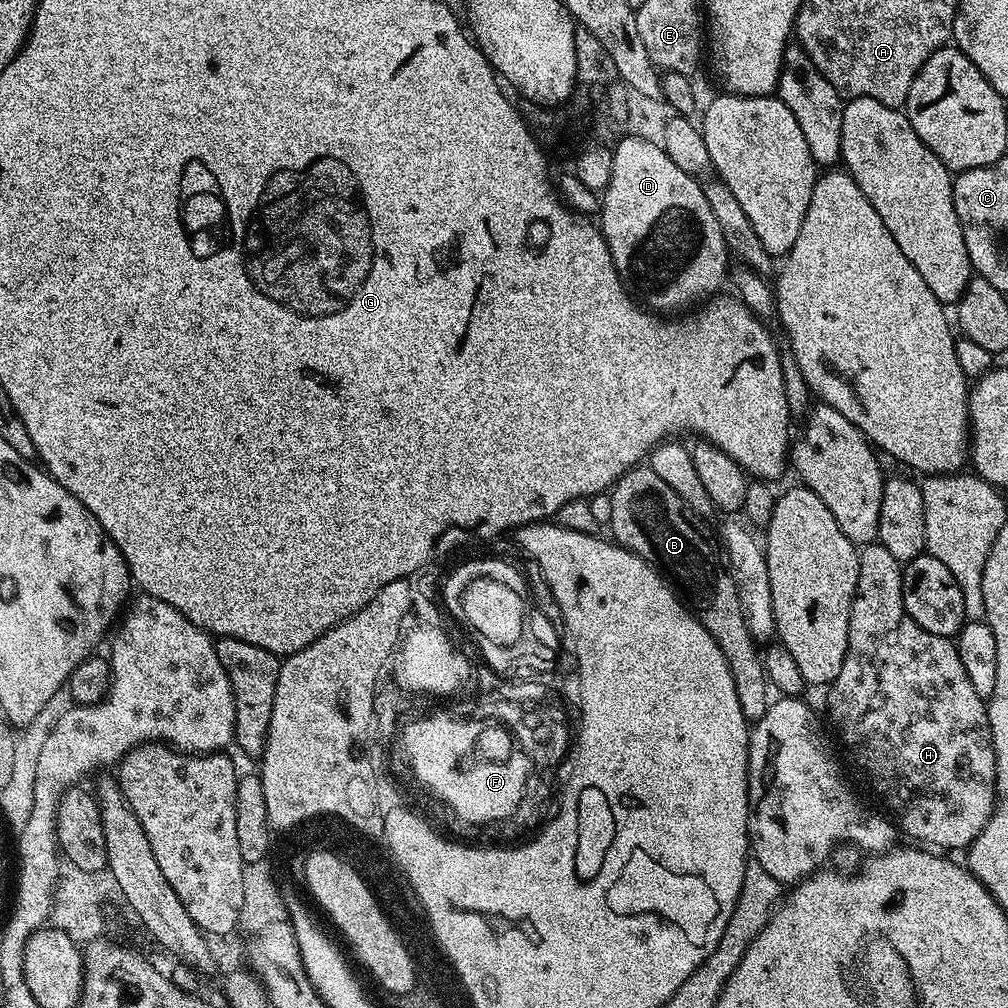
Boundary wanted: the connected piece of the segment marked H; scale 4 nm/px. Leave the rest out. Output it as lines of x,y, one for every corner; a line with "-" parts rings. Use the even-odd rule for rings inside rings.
879,542
863,545
859,549
859,554
858,586
850,610
846,658
842,662
842,670
838,670
838,678
834,678
834,682
827,689
828,712
832,715
832,724
840,731
841,742
856,755
857,762
864,767
865,774
872,779
877,794
884,799
885,806
889,808
887,811
894,817
895,823
903,835
905,832
906,835
916,839
913,841
924,846
931,846
936,850
967,849
978,838
978,834
982,834
982,830
988,825
988,820
996,808
996,759
988,725
988,705
985,697
980,696
978,690
974,690
970,678
966,678
966,666
962,666
962,658
958,654
955,643
947,636
930,634
926,630
922,630
922,626
918,626
918,622
914,622
914,618
910,618
910,614
906,614
900,589
904,577
902,564
886,550
886,546

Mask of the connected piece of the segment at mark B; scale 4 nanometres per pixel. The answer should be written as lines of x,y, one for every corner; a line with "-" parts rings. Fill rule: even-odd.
647,466
631,468
621,480
617,480
610,489
611,515
607,527
612,530
611,539
630,550
638,558
642,558
649,566
655,568
667,580
670,587
675,590
676,597
684,603
685,608
696,617
706,630
718,642
726,662
730,666
730,674
734,674
734,686
738,690
738,704
742,706
742,714
749,722
755,722
766,714
770,703
770,683
767,670
764,668
764,657
755,638
746,626
743,617
742,603
738,600
738,590
729,572
725,553
722,551
721,541
717,533
707,528
705,521
654,470

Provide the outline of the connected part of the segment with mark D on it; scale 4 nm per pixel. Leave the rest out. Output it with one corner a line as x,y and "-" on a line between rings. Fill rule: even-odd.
628,134
617,140
612,148
612,173
610,174
610,182
602,193
602,207
598,213
598,227
604,233
608,249
612,255
612,261
618,270
620,279
630,289
631,295
643,307
651,310
653,313
683,313
685,310
691,309
693,306
699,305
701,302
709,299
713,294
719,293
721,291
720,283
725,283
726,273
730,268
730,263
728,264
730,251
727,243
723,240
722,229
718,226
718,221
714,218
714,213
710,210
709,203
706,202
706,196
703,194
701,185
701,181
695,175
686,173
681,167
676,166
666,155
663,147
654,142
646,142
642,138

